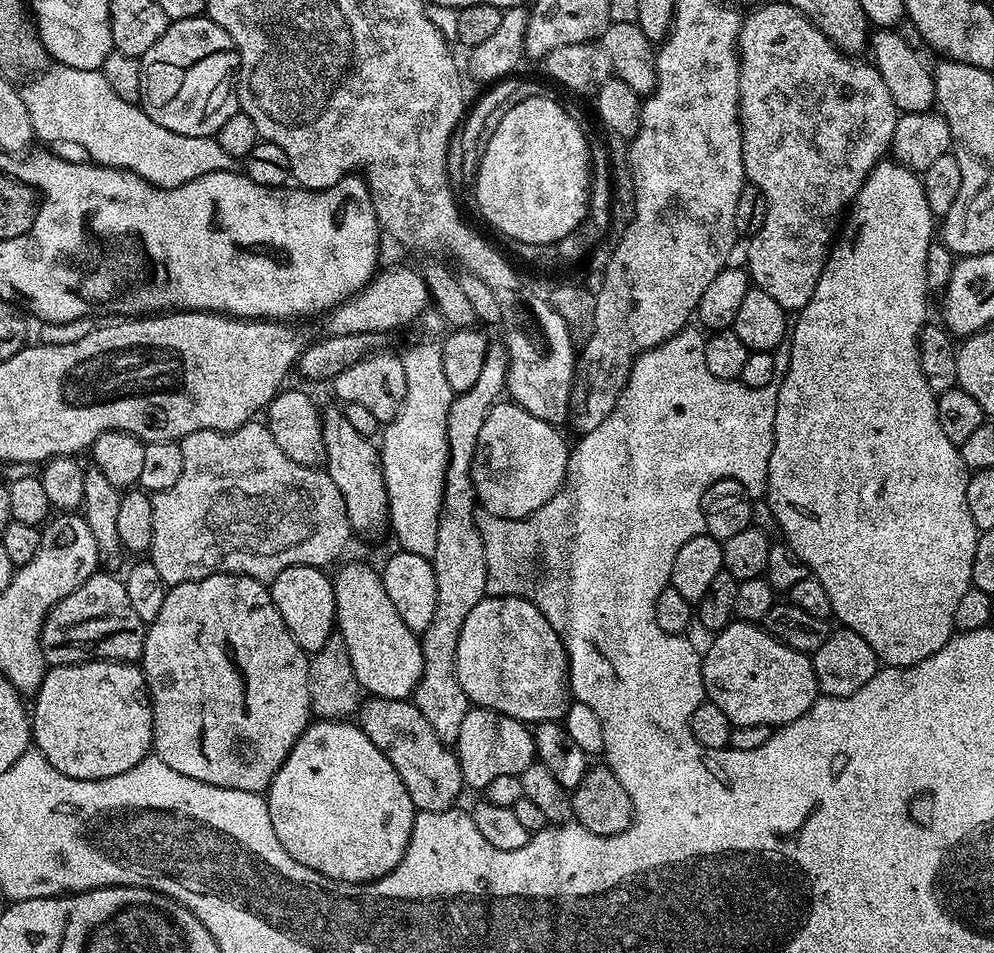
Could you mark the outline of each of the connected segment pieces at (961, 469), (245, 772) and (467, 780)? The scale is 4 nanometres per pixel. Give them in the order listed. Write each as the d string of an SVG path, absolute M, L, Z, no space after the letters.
M885 158L876 164L850 205L842 231L832 251L828 253L828 261L824 264L810 302L799 309L797 316L800 317L791 325L790 343L787 345L788 369L783 372L776 390L774 450L770 454L766 477L766 499L776 519L778 532L785 536L781 537L804 563L805 569L818 582L822 582L830 598L833 617L837 621L840 619L839 623L843 627L866 638L877 661L893 668L914 666L930 658L930 654L938 654L938 650L942 650L942 646L946 646L946 642L954 635L954 609L958 607L962 594L973 587L972 563L978 535L974 518L970 518L970 506L966 502L969 469L964 467L958 445L946 438L942 422L938 422L937 393L930 390L920 365L920 331L929 319L926 256L934 242L932 223L934 217L927 205L923 179L909 165L892 158Z
M219 572L201 580L171 585L166 594L166 602L162 602L162 611L152 624L147 625L144 633L142 671L148 684L148 696L152 700L152 752L162 762L166 762L166 766L178 770L178 774L186 774L186 778L198 778L198 782L230 790L267 793L274 774L278 774L282 762L286 762L290 750L310 723L312 703L308 689L309 659L309 653L303 652L298 642L294 642L290 630L286 630L286 622L282 622L282 614L278 614L274 606L271 591L261 581L249 576Z
M469 707L466 718L462 718L462 730L454 751L465 785L469 789L487 790L494 778L503 778L505 774L518 776L536 760L536 738L533 729L525 721L515 720L501 712L489 708Z

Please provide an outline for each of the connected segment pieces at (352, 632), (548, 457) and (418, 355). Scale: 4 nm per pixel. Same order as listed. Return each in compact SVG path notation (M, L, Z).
M343 564L335 569L336 576L334 572L332 580L336 603L336 628L339 636L346 642L346 650L350 650L350 662L354 666L354 674L358 674L360 687L372 698L381 696L387 700L409 699L422 678L424 659L420 636L412 632L410 626L402 622L398 610L394 610L394 602L390 602L390 594L386 594L386 586L377 569L372 569L368 564Z
M504 398L497 402L486 414L486 422L482 422L472 463L472 485L479 507L498 518L525 520L534 514L534 510L546 506L546 502L550 502L550 498L554 498L556 491L564 485L564 476L568 472L570 444L560 437L560 432L557 425L534 418L530 410L522 410L522 406L513 404L511 399Z
M424 340L421 344L412 344L405 352L402 352L404 369L406 370L406 398L402 398L402 406L398 410L398 414L389 424L383 425L382 437L384 436L384 445L379 445L380 465L382 466L382 474L386 482L386 494L388 495L388 522L390 532L396 535L396 540L403 551L410 554L418 554L419 556L432 557L436 549L436 535L438 534L438 526L440 525L440 509L444 506L444 471L448 465L448 439L446 438L446 418L450 414L450 406L454 399L454 393L450 382L446 382L446 373L442 370L442 350L437 341Z

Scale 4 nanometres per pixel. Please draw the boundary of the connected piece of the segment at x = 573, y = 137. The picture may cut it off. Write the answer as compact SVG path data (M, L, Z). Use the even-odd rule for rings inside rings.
M529 94L498 122L498 130L494 130L494 138L490 138L478 170L474 204L480 207L485 222L509 236L509 241L554 243L570 234L587 217L591 187L590 148L588 152L588 140L579 122L558 101Z

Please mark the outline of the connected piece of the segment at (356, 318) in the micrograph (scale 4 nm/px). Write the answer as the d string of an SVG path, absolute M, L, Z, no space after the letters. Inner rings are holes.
M388 268L377 271L372 281L367 284L361 292L356 292L348 300L344 300L336 305L331 312L327 313L324 324L324 332L337 336L338 334L366 334L367 332L379 332L387 334L395 328L404 328L411 320L416 319L424 312L424 307L429 307L430 297L428 287L424 281L423 275L412 268Z

